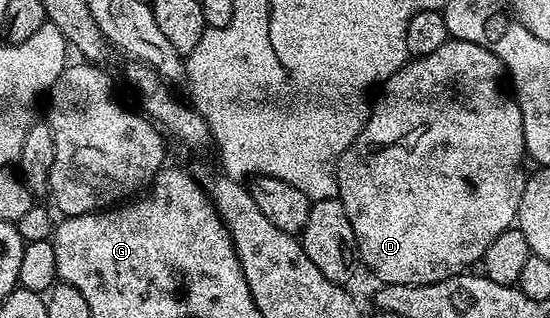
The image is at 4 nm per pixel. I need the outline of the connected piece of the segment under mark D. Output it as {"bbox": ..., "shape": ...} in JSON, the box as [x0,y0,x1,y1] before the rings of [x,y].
{"bbox":[336,38,526,286],"shape":[[[452,38],[446,44],[442,44],[442,48],[434,48],[434,52],[430,52],[428,56],[422,56],[421,58],[413,58],[404,63],[404,66],[398,71],[394,72],[394,76],[390,76],[379,87],[378,93],[375,95],[374,101],[371,103],[368,119],[364,121],[364,127],[359,136],[354,140],[354,144],[350,144],[350,148],[346,148],[346,152],[340,157],[340,163],[336,166],[336,183],[338,184],[339,199],[342,205],[346,208],[346,216],[350,216],[350,224],[354,228],[354,240],[356,241],[356,253],[359,261],[368,265],[368,270],[376,278],[381,278],[379,281],[384,284],[402,284],[403,286],[417,286],[418,284],[434,284],[438,280],[446,280],[447,278],[453,278],[455,274],[463,274],[469,268],[483,259],[484,253],[488,245],[494,240],[494,236],[498,236],[504,230],[513,229],[514,223],[517,221],[520,212],[520,201],[522,200],[522,192],[524,191],[524,183],[526,181],[526,173],[520,165],[526,162],[526,151],[524,149],[524,129],[522,128],[522,112],[520,111],[520,105],[514,101],[504,86],[500,83],[500,77],[505,77],[506,71],[500,64],[500,58],[496,55],[495,49],[488,46],[479,46],[473,42],[467,42],[466,40],[458,40]]]}

